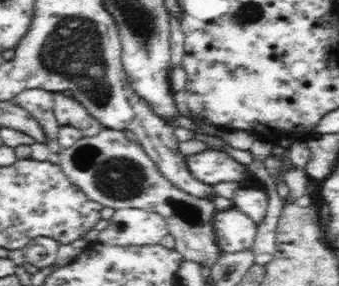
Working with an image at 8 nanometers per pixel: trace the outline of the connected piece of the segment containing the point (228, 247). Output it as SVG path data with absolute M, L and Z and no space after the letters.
M233 207L228 211L218 212L212 221L221 252L237 253L252 250L255 243L258 224L249 216Z

